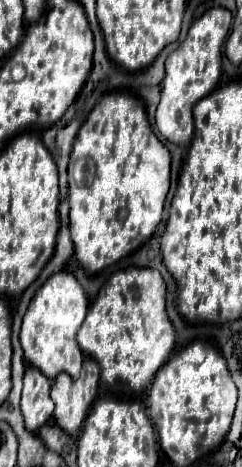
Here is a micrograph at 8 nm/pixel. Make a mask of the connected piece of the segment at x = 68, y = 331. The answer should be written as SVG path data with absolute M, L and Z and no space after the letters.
M62 270L62 274L54 274L54 278L50 278L38 290L24 316L20 332L24 360L30 366L42 370L42 374L46 374L50 380L54 380L60 372L66 372L70 378L78 378L84 356L76 344L76 330L84 322L86 310L88 310L88 300L74 274L66 270Z

